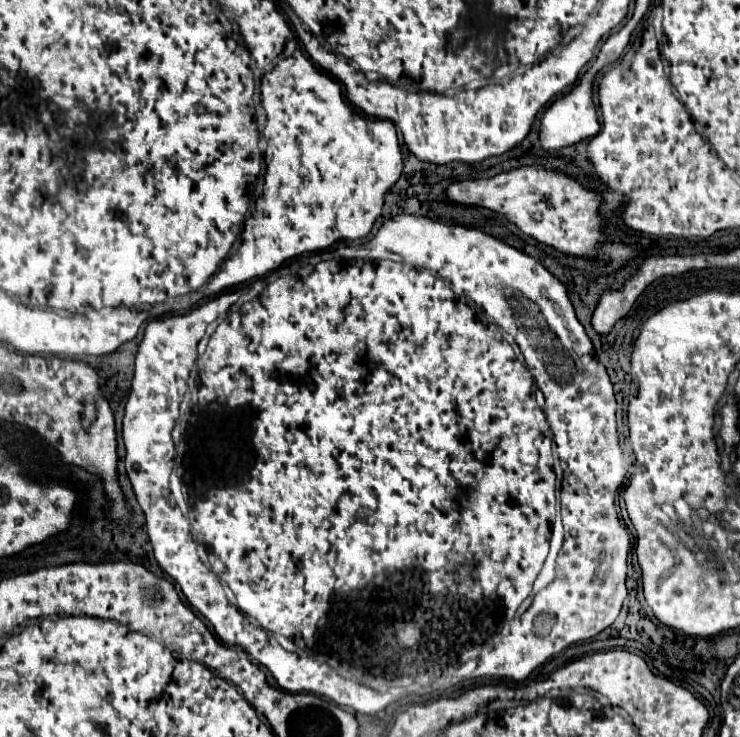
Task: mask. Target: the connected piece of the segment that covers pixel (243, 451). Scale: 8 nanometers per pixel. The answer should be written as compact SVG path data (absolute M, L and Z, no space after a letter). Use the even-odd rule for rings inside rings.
M398 215L398 217L394 217L394 219L388 219L388 221L384 221L384 225L382 225L382 227L380 227L380 229L378 229L378 233L376 233L376 235L374 235L374 237L372 237L372 239L370 239L370 241L366 241L366 243L362 243L362 245L360 245L360 249L362 249L362 255L364 255L364 257L368 257L368 259L348 259L348 261L344 261L344 259L328 259L328 261L320 261L320 263L318 263L318 265L302 265L302 267L298 267L298 269L280 269L280 271L276 271L276 273L272 273L272 275L270 275L270 277L266 277L266 279L262 279L262 281L260 281L260 283L266 283L266 285L264 285L264 289L262 289L262 291L260 291L260 293L258 293L258 295L256 295L256 297L254 297L254 299L252 299L252 301L248 301L248 303L242 303L242 305L240 305L240 309L238 309L238 311L234 311L234 313L230 313L230 315L228 315L228 317L226 317L226 319L224 319L224 321L222 321L222 323L220 323L220 325L218 325L218 327L216 327L216 331L214 331L214 333L212 333L212 335L210 335L210 341L208 341L208 347L206 347L206 353L204 353L204 355L202 355L202 357L200 357L200 359L198 359L198 371L200 371L200 385L198 385L198 389L196 389L196 393L194 393L194 399L192 399L192 403L190 403L190 415L188 415L188 419L186 419L186 421L184 421L184 429L182 429L182 437L184 437L184 443L186 443L186 451L184 451L184 455L182 455L182 469L184 469L184 473L182 473L182 483L184 483L184 485L186 485L186 487L188 487L188 495L190 495L190 511L188 511L188 519L190 519L190 523L192 523L192 533L194 533L194 537L196 537L196 539L198 539L198 541L200 541L200 543L202 543L202 545L204 545L204 547L206 547L206 551L208 551L208 555L210 555L210 563L212 563L212 571L214 571L214 573L216 573L216 575L214 575L214 573L212 573L212 571L210 571L210 569L208 569L208 567L206 567L206 565L204 565L204 563L202 563L202 561L200 561L200 557L198 557L198 553L196 553L196 543L194 543L194 539L192 539L192 533L190 533L190 523L188 523L188 519L186 519L186 517L184 517L184 515L182 515L182 511L180 511L180 507L178 507L178 505L176 505L176 501L174 501L174 495L172 495L172 493L170 493L170 489L168 489L168 477L170 477L170 471L172 471L172 457L174 457L174 443L172 443L172 435L170 435L170 433L172 433L172 427L174 427L174 421L176 421L176 417L178 417L178 405L180 405L180 401L182 401L182 397L184 397L184 391L186 391L186 381L188 381L188 375L190 375L190 372L191 372L191 370L192 370L192 369L193 369L193 367L194 367L194 363L196 363L196 357L198 357L198 353L196 353L196 345L198 345L198 341L200 341L200 339L202 339L202 335L204 335L204 331L206 331L206 327L208 327L208 325L210 325L210 323L212 323L212 321L216 321L216 319L218 319L218 317L220 317L220 315L226 315L226 313L228 313L228 307L230 307L230 305L232 305L232 303L234 303L234 299L236 299L236 291L232 291L232 293L224 293L224 295L220 295L220 297L216 297L216 299L210 299L210 301L206 301L206 303L202 303L202 305L200 305L200 307L196 307L196 309L192 309L192 311L188 311L188 313L184 313L184 315L172 315L172 317L166 317L166 319L154 319L154 321L150 321L150 323L148 323L148 327L146 327L146 333L144 333L144 339L142 339L142 343L140 343L140 349L138 349L138 355L136 355L136 367L134 367L134 377L132 377L132 387L130 387L130 395L128 395L128 401L126 401L126 415L124 415L124 429L122 429L122 437L124 437L124 445L126 445L126 457L124 457L124 463L126 463L126 473L128 473L128 479L130 479L130 483L132 483L132 489L134 489L134 495L136 495L136 501L138 501L138 505L140 505L140 507L142 507L142 511L144 511L144 515L146 515L146 529L148 529L148 537L150 537L150 543L152 543L152 549L154 549L154 557L156 557L156 561L158 561L158 563L160 563L160 567L162 567L162 569L164 569L164 571L166 571L166 573L168 573L168 575L170 575L170 577L172 577L172 579L174 579L174 581L176 581L176 583L178 583L178 585L180 585L180 589L182 589L182 593L184 593L184 595L186 595L186 599L188 599L188 603L190 603L190 605L192 605L192 607L194 607L194 609L196 609L196 611L198 611L198 613L200 613L200 615L202 615L202 617L204 617L204 619L206 619L206 621L208 621L208 623L210 623L210 625L212 625L212 627L214 627L214 633L216 633L216 635L218 635L218 637L220 637L220 639L222 639L222 641L224 641L224 643L228 643L228 645L238 645L238 647L242 647L242 649L246 649L246 651L248 651L248 653L250 653L250 655L252 655L252 657L254 657L254 659L256 659L256 661L258 661L258 663L260 663L260 665L264 665L264 667L266 667L266 669L268 669L268 671L270 671L270 673L272 673L272 677L274 677L274 679L276 679L276 683L278 683L278 685L280 685L280 687L282 687L282 689L286 689L286 691L290 691L290 693L300 693L300 691L308 691L308 693L314 693L314 695L320 695L320 697L326 697L326 699L330 699L330 701L334 701L334 703L336 703L336 705L340 705L340 707L350 707L350 709L354 709L354 711L358 711L358 713L364 713L364 715L376 715L376 713L378 713L378 711L382 711L382 709L386 709L386 707L388 707L388 705L390 705L390 703L392 703L392 701L394 701L394 697L392 697L392 695L390 695L390 693L378 693L378 691L374 691L374 689L370 689L370 687L364 687L364 685L358 685L358 683L354 683L354 681L348 681L348 679L344 679L344 677L342 677L342 675L338 675L338 673L334 673L334 671L332 671L332 667L330 667L330 665L326 665L326 663L318 663L318 661L314 661L314 659L310 659L310 657L308 657L308 659L302 659L302 657L298 657L298 655L296 655L296 653L290 653L290 651L284 651L284 649L282 649L282 645L280 645L280 643L278 643L278 641L276 641L276 637L274 637L274 635L272 635L272 633L280 633L280 635L284 635L284 637L288 637L288 639L296 639L296 637L314 637L314 633L318 633L318 623L328 623L328 633L340 633L340 637L350 637L350 639L306 639L306 647L308 647L308 649L312 649L312 651L316 651L316 653L318 653L318 651L320 651L320 653L322 653L322 655L328 655L328 657L334 657L334 659L338 659L338 661L344 661L344 663L348 663L348 665L352 665L352 667L356 667L356 669L362 669L362 671L364 671L364 673L370 673L370 675L374 675L374 677L376 677L376 679L380 679L380 681L384 681L384 683L398 683L398 685L400 685L400 683L402 683L402 679L403 679L403 677L404 677L404 678L405 678L405 677L411 677L411 678L412 678L412 680L413 680L413 681L411 681L411 682L412 682L412 696L414 696L414 694L431 694L431 693L432 693L432 694L433 694L433 693L439 693L439 692L443 692L443 691L445 691L445 690L446 690L446 689L448 689L448 688L451 688L451 687L453 687L453 686L455 686L455 685L457 685L457 684L459 684L459 683L461 683L461 682L462 682L462 681L464 681L464 680L467 680L467 679L465 679L465 678L466 678L466 677L465 677L465 676L466 676L466 675L464 675L464 674L466 674L466 673L468 673L468 672L467 672L467 671L468 671L468 668L467 668L467 667L461 667L461 668L460 668L460 665L464 665L464 663L466 663L466 661L470 661L470 659L474 659L474 657L478 657L478 653L480 653L480 649L482 649L482 645L484 645L484 643L486 643L486 639L490 639L490 637L492 637L492 635L493 635L493 638L491 638L491 639L493 639L493 640L490 640L490 641L489 641L489 651L488 651L488 653L486 653L486 655L482 655L482 657L480 657L480 663L478 663L478 667L476 667L476 675L474 675L474 677L500 677L500 679L512 679L512 681L522 681L522 679L526 679L526 677L528 677L528 675L530 675L530 673L532 673L532 671L534 671L534 669L536 669L536 667L540 667L540 665L542 665L542 663L544 663L544 661L546 661L546 659L548 659L548 657L552 657L552 655L556 655L556 653L560 653L560 651L562 651L562 649L566 649L566 647L570 647L570 645L572 645L572 643L578 643L578 641L586 641L586 639L590 639L590 637L594 637L594 635L598 635L598 633L600 633L600 631L604 631L604 629L606 629L606 627L610 627L610 625L612 625L612 623L614 623L614 619L616 619L616 617L618 617L618 613L620 613L620 607L622 607L622 601L624 601L624 597L626 597L626 593L628 593L628 591L626 591L626 557L628 557L628 549L630 549L630 535L628 535L628 531L626 531L626 527L624 527L624 525L622 525L622 523L620 523L620 519L618 519L618 513L616 513L616 507L614 507L614 497L616 497L616 491L618 491L618 487L620 487L620 486L622 486L622 485L623 485L623 484L624 484L624 483L625 483L625 482L623 482L623 481L624 481L624 479L626 479L626 478L624 478L624 477L626 477L626 476L627 476L627 477L628 477L628 475L627 475L627 470L626 470L626 465L627 465L627 464L628 464L628 463L633 463L633 462L634 462L634 461L633 461L633 457L632 457L632 455L633 455L633 452L632 452L632 450L630 450L630 449L627 449L627 448L626 448L626 447L623 447L623 446L622 446L622 444L621 444L621 443L620 443L620 441L619 441L619 437L618 437L618 431L616 431L616 417L614 417L614 413L616 413L616 399L614 399L614 391L612 391L612 383L610 383L610 379L608 379L608 373L606 373L606 369L604 369L604 365L602 365L602 363L600 363L600 361L598 361L598 359L596 359L596 355L594 355L594 347L592 347L592 341L590 341L590 339L588 339L588 335L586 335L586 331L584 331L584 327L582 327L582 325L580 325L580 321L578 321L578 319L576 319L576 313L574 313L574 307L572 307L572 303L570 303L570 299L568 299L568 295L566 295L566 289L564 289L564 285L562 285L562 283L560 283L560 281L558 281L558 279L556 279L556 277L554 277L554 275L552 275L552 273L550 273L550 271L548 271L548 269L546 269L546 267L544 267L544 265L542 265L542 263L538 263L538 261L536 261L536 259L532 259L532 257L530 257L530 255L526 255L526 253L522 253L522 251L518 251L518 249L514 249L514 247L510 247L510 245L506 245L506 243L502 243L502 241L498 241L498 239L496 239L496 237L490 237L490 235L486 235L486 233L482 233L482 231L478 231L478 229L466 229L466 227L460 227L460 225L444 225L444 223L438 223L438 221L432 221L432 219L428 219L428 217L426 217L426 219L424 219L424 217L414 217L414 215ZM498 327L502 327L502 329L504 329L504 331L506 331L506 333L508 333L508 335L512 335L512 337L514 337L514 341L516 341L516 345L518 345L518 347L520 347L520 351L522 351L522 355L524 355L524 361L526 361L526 367L528 367L528 369L524 369L524 365L522 365L522 363L520 363L520 361L518 361L518 359L516 359L516 353L514 353L514 349L512 349L512 347L510 347L510 343L508 343L508 341L506 341L506 339L504 339L504 337L502 337L502 333L500 333L500 329L498 329ZM248 371L250 371L250 373L258 373L258 379L256 379L256 381L258 381L258 407L252 407L252 383L250 383L250 379L252 379L252 381L254 381L254 377L250 377L250 375L246 375L246 373L248 373ZM534 381L536 381L536 385L538 385L538 389L540 389L540 391L542 391L542 393L544 393L544 401L546 401L546 403L544 403L544 413L546 413L546 417L544 417L544 413L542 413L542 409L540 409L540 407L538 407L538 403L536 403L536 399L534 399ZM558 397L562 397L562 399L564 399L564 403L566 403L566 401L568 401L568 397L572 397L572 399L574 399L574 403L582 403L582 407L558 407ZM550 429L552 429L552 433L554 433L554 443L556 443L556 451L558 451L558 457L560 457L560 467L562 467L562 495L560 495L560 503L562 503L562 521L564 521L564 531L566 531L566 533L564 533L564 547L570 547L570 551L568 551L568 553L566 553L566 551L562 551L562 553L560 553L560 557L558 557L558 571L556 571L556 579L554 579L554 561L556 561L556 555L558 555L558 551L560 551L560 547L562 547L562 523L560 523L560 521L558 521L558 525L554 525L554 529L552 529L552 521L554 521L554 517L556 517L556 479L554 479L554 469L552 469L552 443L550 443ZM588 559L592 559L592 561L590 561L590 563L596 563L596 565L598 565L598 567L596 567L596 573L594 573L594 579L586 579L586 561L588 561ZM536 577L538 577L538 585L548 585L548 583L546 583L546 581L548 581L548 579L550 579L550 581L552 581L552 579L554 579L554 581L552 581L552 583L550 583L550 585L548 585L548 587L546 587L546 589L542 589L542 591L540 591L540 593L536 593L536 595L534 595L534 599L532 599L532 605L530 605L530 607L528 607L528 609L526 609L526 611L524 611L524 613L522 613L522 617L520 617L520 619L518 619L518 621L516 621L516 623L514 623L514 625L513 625L513 622L514 622L514 621L515 621L515 620L517 620L517 619L515 619L515 618L514 618L514 619L512 619L512 617L514 617L514 613L516 613L516 609L518 609L518 607L520 607L520 603L522 603L522 601L524 601L524 599L526 599L526 597L528 597L528 595L530 595L530 591L532 591L532 583L534 583L534 579L536 579ZM350 643L370 643L370 647L378 647L378 651L394 651L394 657L374 657L374 655L370 655L370 649L350 649ZM402 665L410 665L410 666L409 666L409 668L410 668L410 675L403 675L403 676L402 676Z

